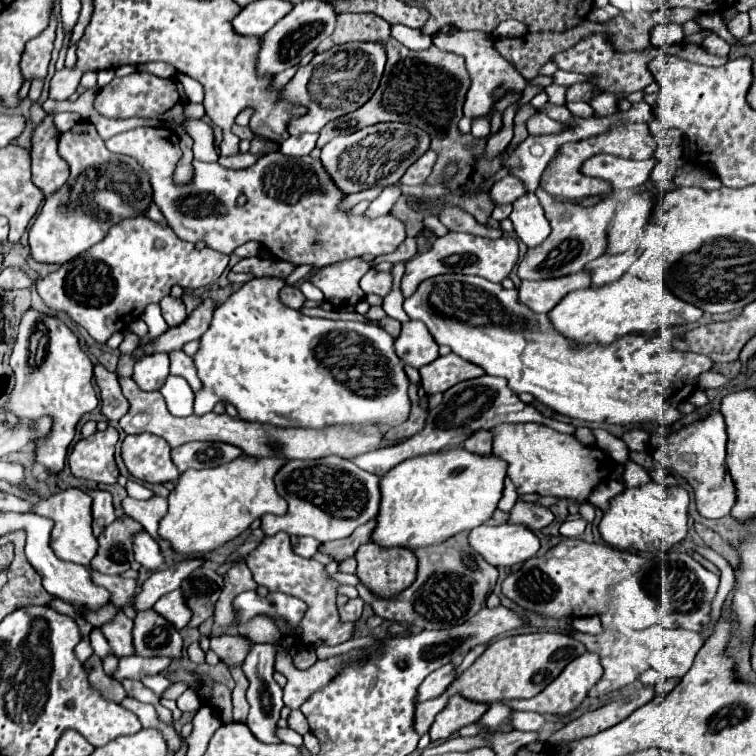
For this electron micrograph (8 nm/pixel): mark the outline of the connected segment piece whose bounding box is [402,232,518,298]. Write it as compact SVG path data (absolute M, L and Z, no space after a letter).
M448 232L446 236L436 238L428 252L416 254L412 260L406 262L406 272L402 278L402 294L408 298L416 292L416 286L422 280L438 276L438 274L450 274L450 272L474 274L490 282L502 282L510 274L516 262L518 262L518 240L510 236L488 240L488 238L480 238L480 236L472 236L464 232Z

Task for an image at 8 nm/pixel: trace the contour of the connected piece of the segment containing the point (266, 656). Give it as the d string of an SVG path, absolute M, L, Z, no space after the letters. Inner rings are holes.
M252 642L252 648L248 650L248 656L242 664L242 672L246 674L250 688L248 688L248 704L250 704L250 714L246 718L246 726L252 730L252 734L270 744L270 742L278 742L278 738L274 736L276 730L276 722L280 718L280 710L284 706L282 702L282 688L276 684L274 680L274 646L272 644L256 644Z

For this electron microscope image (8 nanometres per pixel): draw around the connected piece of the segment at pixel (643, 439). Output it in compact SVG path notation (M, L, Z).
M644 428L624 432L622 442L624 442L630 450L644 450L644 448L646 448L646 442L648 442L648 432L646 432Z

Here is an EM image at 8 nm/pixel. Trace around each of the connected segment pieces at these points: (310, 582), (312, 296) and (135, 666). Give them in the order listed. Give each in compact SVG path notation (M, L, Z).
M288 534L266 536L262 540L262 544L246 556L246 564L248 564L250 570L256 570L256 582L260 586L266 586L270 592L280 590L280 592L298 596L300 600L304 600L308 604L308 612L304 616L304 620L300 622L298 630L294 630L292 634L286 636L288 644L304 642L304 644L312 646L316 640L322 638L322 640L326 640L326 644L334 646L334 644L346 642L352 636L354 624L340 626L340 622L338 622L338 608L336 608L336 588L338 588L338 584L328 578L328 574L324 572L324 566L320 562L316 562L312 558L306 560L306 558L296 556L292 552Z
M304 280L302 282L302 286L300 286L300 290L302 290L302 294L308 298L308 300L314 300L314 302L324 302L324 296L322 296L322 292L310 282L310 280Z
M124 656L124 658L120 658L118 660L118 668L112 672L112 678L114 680L118 680L118 682L122 682L124 678L128 678L128 680L142 680L144 676L154 676L154 674L160 674L160 672L164 672L166 668L168 668L168 664L170 664L170 660L168 658L142 658L142 656Z

